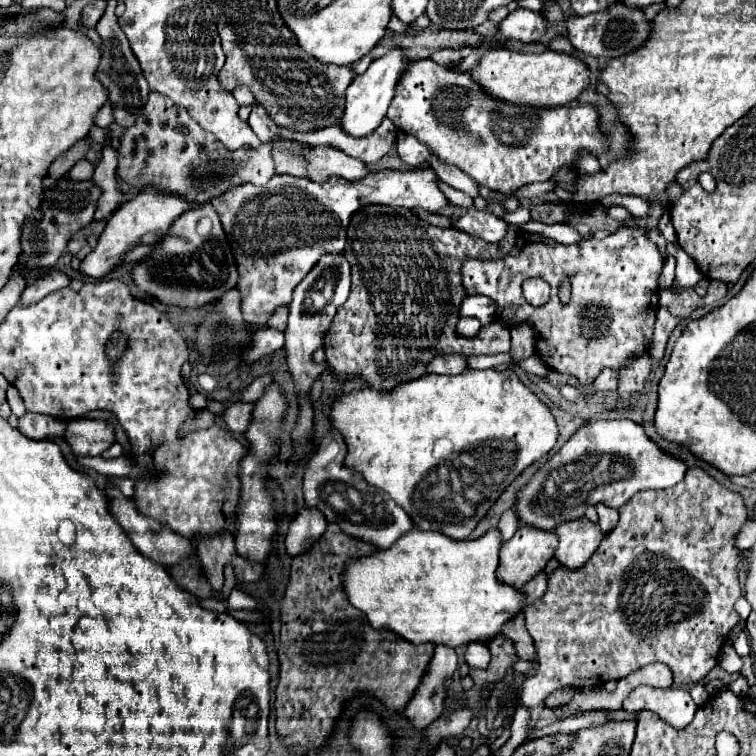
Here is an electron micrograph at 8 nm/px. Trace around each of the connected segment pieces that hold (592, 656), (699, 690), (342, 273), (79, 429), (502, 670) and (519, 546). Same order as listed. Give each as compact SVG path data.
M690 468L686 478L666 490L644 490L636 496L632 496L622 508L620 508L620 520L616 524L616 528L606 534L606 538L602 540L600 548L592 554L592 558L576 570L558 566L550 578L548 578L548 590L544 592L542 598L538 598L536 602L532 602L532 606L528 606L524 610L526 614L526 628L530 632L530 636L534 638L536 650L538 650L538 658L536 662L540 664L540 668L536 672L528 672L526 682L522 682L520 686L520 704L524 698L524 708L530 712L530 720L526 726L526 738L534 732L536 722L542 714L544 700L548 698L548 694L552 694L554 690L566 688L566 686L574 686L574 688L590 688L590 686L604 686L608 680L620 680L624 676L628 676L630 672L652 664L652 662L664 662L672 668L674 672L674 682L676 684L694 684L698 680L702 680L716 664L718 664L718 654L722 650L722 644L728 636L728 632L738 624L740 616L734 610L734 602L742 596L742 588L740 588L740 580L738 580L738 568L742 562L742 552L736 548L736 534L742 530L744 522L748 520L748 508L744 502L744 496L722 486L720 482L716 482L706 470L702 468Z
M698 682L696 686L692 686L692 688L690 688L690 696L694 698L694 702L696 702L698 706L706 704L706 702L708 702L708 698L710 698L710 696L708 696L708 692L706 692L706 686L704 686L704 684L700 684L700 682Z
M322 256L318 264L308 272L308 276L296 286L292 302L290 302L290 318L288 318L288 328L284 332L286 336L284 348L288 354L288 368L294 376L298 402L300 402L300 418L298 418L298 426L294 428L294 440L296 440L296 452L292 456L294 460L300 458L304 452L308 452L306 444L312 434L312 408L308 400L308 390L312 382L318 378L318 374L326 368L324 364L312 362L312 352L322 346L324 334L328 326L332 324L332 318L338 306L346 302L348 292L350 292L350 264L346 262L346 258L344 256Z
M72 420L66 426L64 440L76 456L100 456L114 444L114 426L106 420Z
M494 638L490 642L490 652L492 652L492 660L490 666L484 670L478 668L470 668L470 676L476 682L478 688L484 688L488 684L500 684L502 678L506 676L508 670L514 668L514 664L518 662L518 654L514 648L514 642L510 642L508 638Z
M520 526L512 540L502 544L498 578L514 588L522 588L554 556L558 538L554 530L532 530Z

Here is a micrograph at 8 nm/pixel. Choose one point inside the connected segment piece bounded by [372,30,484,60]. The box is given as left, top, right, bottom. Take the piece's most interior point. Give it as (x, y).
(424, 44)

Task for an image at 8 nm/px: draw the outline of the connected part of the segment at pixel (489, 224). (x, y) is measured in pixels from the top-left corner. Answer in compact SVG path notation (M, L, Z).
M470 208L468 212L464 212L454 226L486 242L500 242L508 230L508 222L504 218L498 218L490 212L480 212L476 208Z

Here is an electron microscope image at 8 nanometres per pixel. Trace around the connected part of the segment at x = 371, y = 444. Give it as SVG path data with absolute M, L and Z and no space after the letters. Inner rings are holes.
M466 370L464 374L456 374L456 376L438 376L438 374L426 374L418 380L406 382L402 386L396 386L392 392L382 392L382 390L372 390L372 388L362 388L362 390L352 390L350 394L342 396L334 408L332 408L332 424L334 428L344 436L346 444L348 444L348 456L346 456L346 464L356 468L358 472L362 472L362 476L366 478L366 482L370 482L372 486L378 486L382 490L386 490L392 500L396 504L400 504L408 516L414 520L414 524L420 530L436 530L446 534L448 538L456 538L456 540L466 540L470 536L470 532L476 528L476 524L486 516L486 512L490 510L490 506L500 498L500 494L508 488L508 484L532 462L540 460L544 454L548 454L552 450L552 446L556 444L556 436L558 436L558 428L556 422L548 410L548 406L528 388L522 384L522 380L516 376L514 370ZM464 500L470 502L470 506L464 506Z

